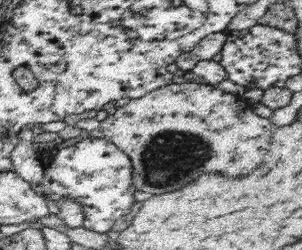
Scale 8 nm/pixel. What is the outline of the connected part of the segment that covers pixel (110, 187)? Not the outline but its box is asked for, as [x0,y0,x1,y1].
[32,138,136,234]

